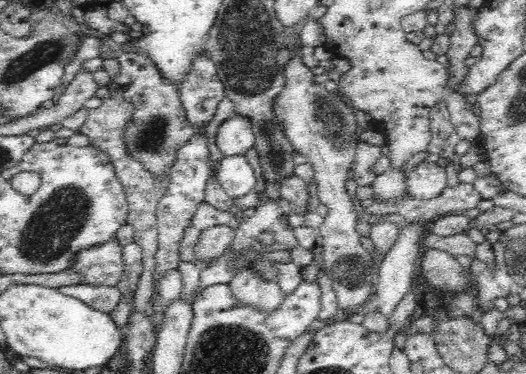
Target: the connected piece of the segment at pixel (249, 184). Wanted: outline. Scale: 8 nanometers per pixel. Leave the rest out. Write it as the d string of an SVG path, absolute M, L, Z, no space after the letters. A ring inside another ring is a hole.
M224 157L218 169L219 181L228 197L246 197L256 185L256 175L245 157Z

